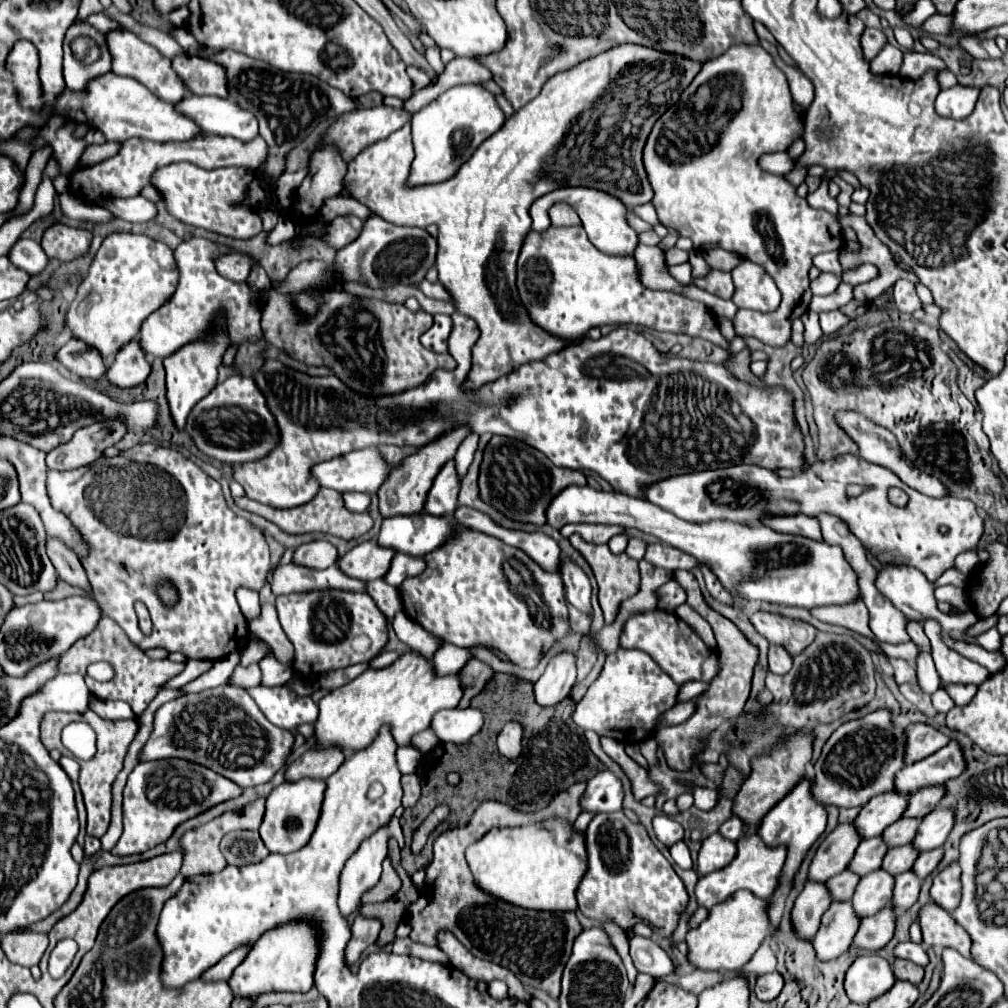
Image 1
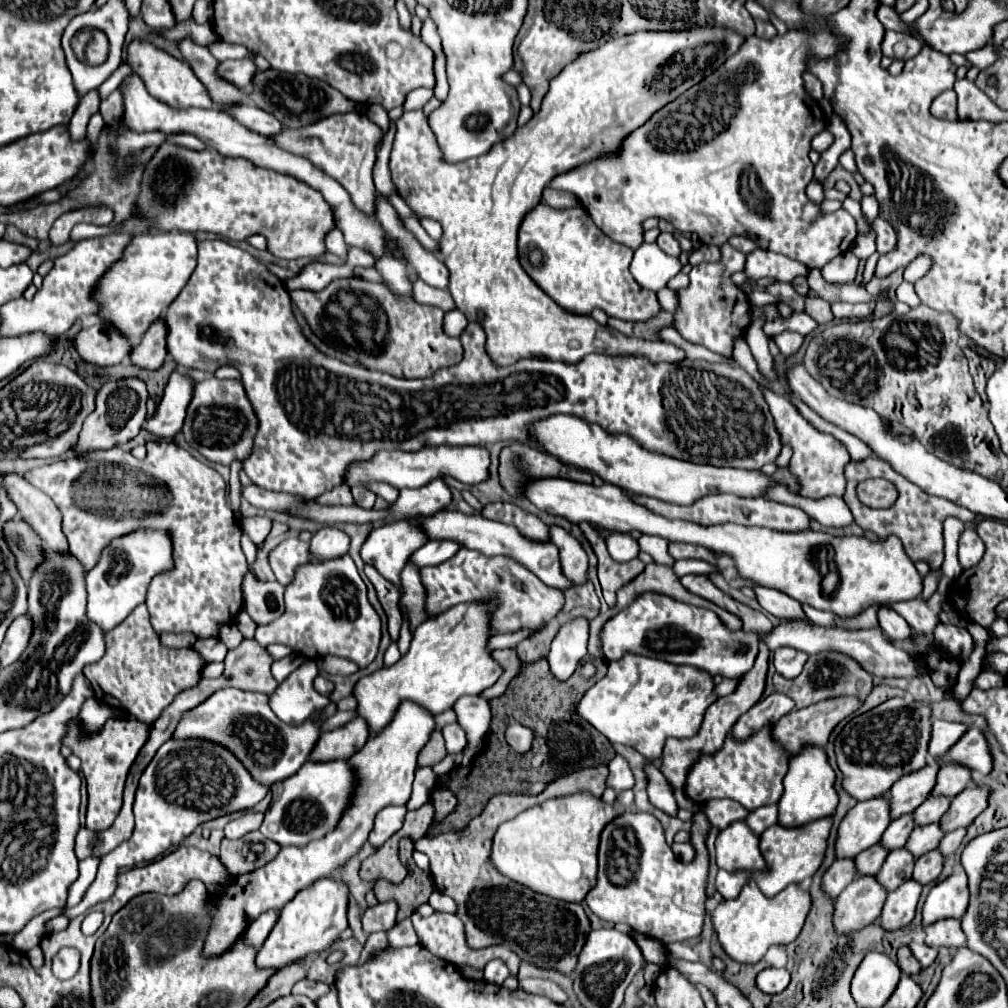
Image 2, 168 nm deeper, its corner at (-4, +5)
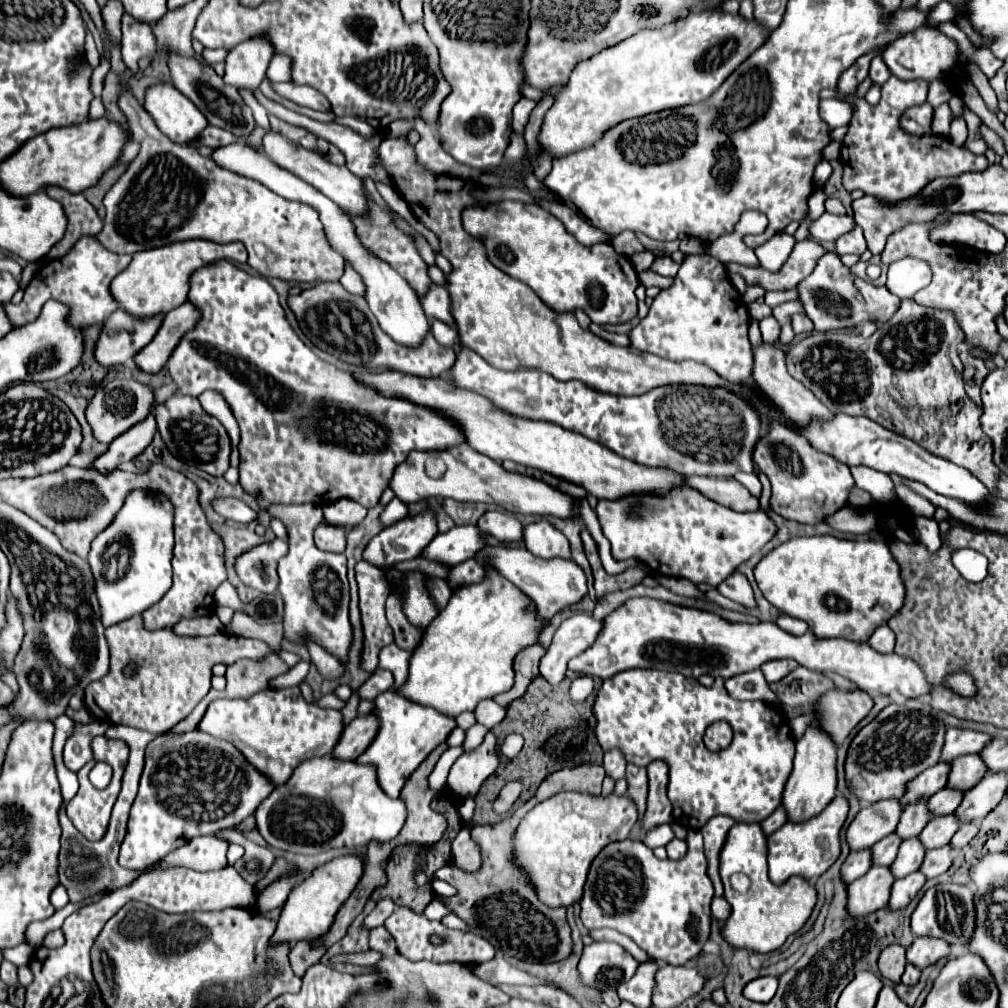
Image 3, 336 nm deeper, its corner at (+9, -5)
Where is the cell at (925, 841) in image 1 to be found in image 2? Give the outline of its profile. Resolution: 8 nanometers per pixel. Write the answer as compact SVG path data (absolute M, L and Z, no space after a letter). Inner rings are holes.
M968 786L964 792L960 792L952 804L950 810L942 816L940 824L942 830L952 832L956 828L964 828L968 824L974 822L974 818L978 814L982 814L982 810L986 808L990 798L990 788L988 786Z

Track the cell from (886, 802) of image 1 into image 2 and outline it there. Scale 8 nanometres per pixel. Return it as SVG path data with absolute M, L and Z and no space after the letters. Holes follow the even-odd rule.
M936 758L936 760L928 762L922 770L902 776L892 786L892 790L888 792L892 820L898 816L904 816L908 812L914 812L914 808L918 808L930 796L934 784L936 784L936 774L938 774L940 766L942 766L942 762Z

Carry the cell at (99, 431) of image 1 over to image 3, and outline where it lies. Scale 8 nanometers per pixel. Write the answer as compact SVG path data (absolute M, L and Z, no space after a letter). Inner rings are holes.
M113 380L105 386L101 386L95 396L89 400L85 416L91 426L93 438L101 444L111 444L119 434L127 432L133 424L147 418L153 406L153 390L145 384L139 384L135 380Z

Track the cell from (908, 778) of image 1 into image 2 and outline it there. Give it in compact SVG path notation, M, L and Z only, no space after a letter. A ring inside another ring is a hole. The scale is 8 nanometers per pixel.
M970 728L958 740L958 744L954 744L954 748L946 756L942 756L942 762L958 762L984 776L992 772L994 766L994 760L990 758L988 740L980 728Z

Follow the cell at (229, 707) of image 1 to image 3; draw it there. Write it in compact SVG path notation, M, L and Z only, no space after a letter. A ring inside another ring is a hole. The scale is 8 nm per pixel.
M297 686L253 694L247 700L213 700L199 722L199 730L231 742L275 786L283 786L293 770L307 758L327 756L337 744L343 724L339 710L307 704Z

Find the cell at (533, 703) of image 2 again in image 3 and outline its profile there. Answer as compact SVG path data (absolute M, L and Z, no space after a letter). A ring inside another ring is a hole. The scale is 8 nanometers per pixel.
M569 672L561 684L551 686L543 676L537 676L529 684L527 692L507 706L507 714L505 714L503 722L499 724L501 736L507 736L509 732L521 734L525 738L525 746L519 752L519 756L515 756L513 760L501 758L497 772L491 774L483 782L483 786L479 788L479 792L475 796L475 814L473 814L469 828L473 828L475 824L499 822L503 818L503 814L493 812L493 800L497 798L499 790L511 780L519 780L523 784L523 794L519 800L525 802L537 792L539 784L555 770L575 768L579 764L591 762L591 756L593 756L593 764L601 764L603 750L597 744L597 738L593 734L593 722L595 722L593 712L591 712L593 694L585 702L571 700L569 684L573 678L575 678L575 674Z

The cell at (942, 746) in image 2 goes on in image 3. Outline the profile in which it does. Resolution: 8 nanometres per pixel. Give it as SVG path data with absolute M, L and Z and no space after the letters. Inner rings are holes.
M949 728L945 732L945 742L941 748L941 762L951 762L953 758L959 758L963 754L975 754L985 746L985 742L991 740L991 736L973 732L973 730L959 730L959 728Z

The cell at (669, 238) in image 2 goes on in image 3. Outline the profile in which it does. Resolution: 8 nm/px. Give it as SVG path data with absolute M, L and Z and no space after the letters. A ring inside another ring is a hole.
M659 256L655 258L655 262L651 264L651 270L655 274L661 274L661 276L675 276L677 270L679 270L679 264L671 260L671 256Z

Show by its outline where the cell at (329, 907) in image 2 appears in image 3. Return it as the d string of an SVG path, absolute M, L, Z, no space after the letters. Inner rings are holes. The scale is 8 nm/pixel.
M341 856L341 858L327 862L325 866L317 868L317 870L313 870L311 876L303 878L291 890L291 894L281 910L277 930L271 938L273 946L285 944L285 942L291 946L291 944L297 944L301 940L315 940L321 934L327 934L335 922L337 910L349 898L349 894L353 892L355 884L361 878L361 874L363 874L363 866L361 866L361 860L357 856Z

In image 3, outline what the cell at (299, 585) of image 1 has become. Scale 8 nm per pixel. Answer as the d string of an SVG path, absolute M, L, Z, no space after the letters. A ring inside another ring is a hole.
M275 538L273 542L261 544L237 558L235 570L239 578L251 586L257 588L259 592L273 594L277 592L279 586L279 576L277 576L277 562L281 556L285 556L289 550L285 540Z

